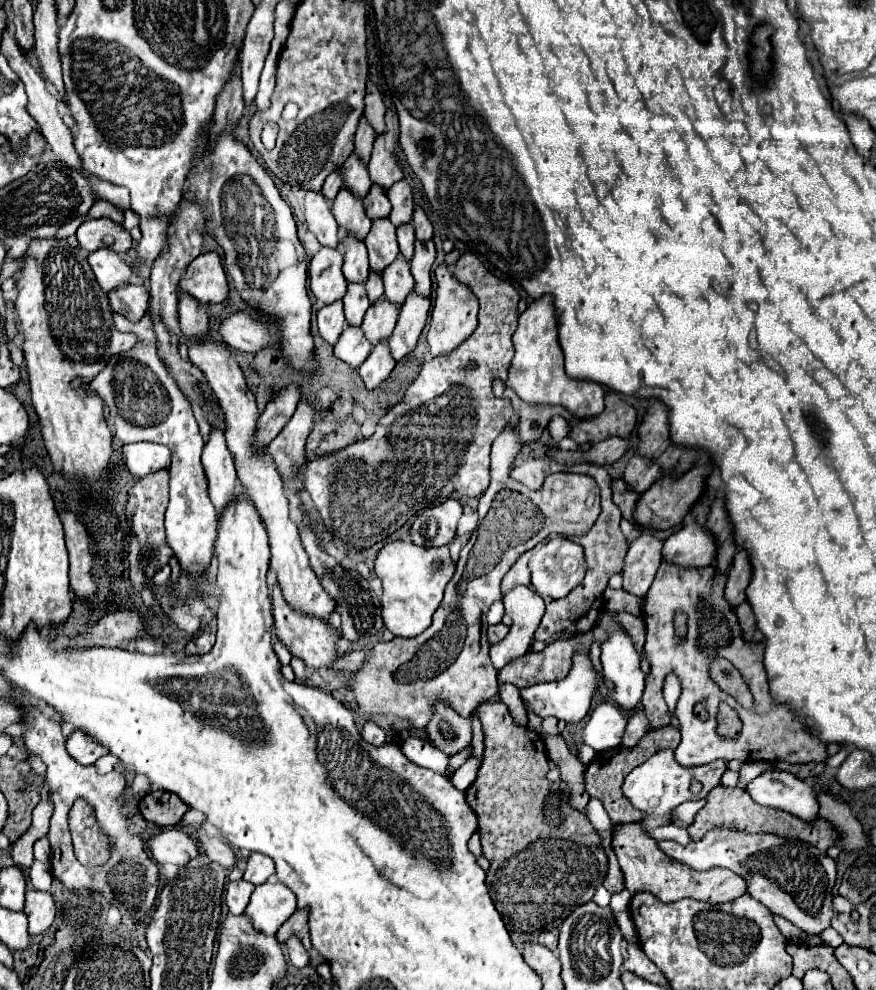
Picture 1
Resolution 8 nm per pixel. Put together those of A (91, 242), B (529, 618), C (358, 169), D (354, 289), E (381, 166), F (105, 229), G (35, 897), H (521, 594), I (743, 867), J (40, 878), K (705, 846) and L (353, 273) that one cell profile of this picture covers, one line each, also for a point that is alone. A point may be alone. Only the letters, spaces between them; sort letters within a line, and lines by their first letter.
A F
B H
C
D
E
G
I K
J
L

